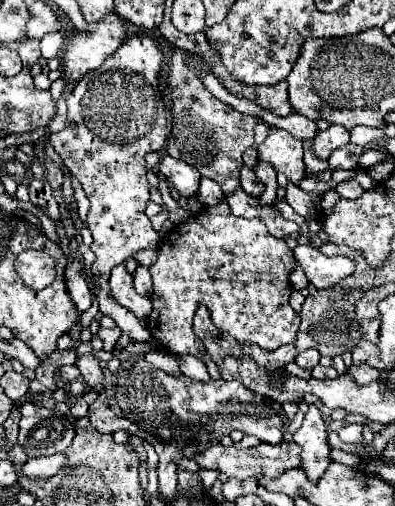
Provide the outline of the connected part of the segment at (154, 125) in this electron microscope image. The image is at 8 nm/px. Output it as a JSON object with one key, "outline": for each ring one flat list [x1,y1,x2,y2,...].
{"outline":[[137,34,127,38,115,54,111,54,97,70,91,70,81,78,81,84,75,84,69,92,69,122,65,132,57,132,57,140,53,140,55,152,63,158,69,172,81,182,91,208,87,212,87,224,93,234,91,250,95,252,95,262,91,266,91,274,99,280,99,312,103,316,111,316,115,324,137,342,145,342,151,338,151,332,145,328,141,320,135,318,129,310,123,310,121,304,111,300,109,292,109,274,111,268,125,262,131,254,151,248,155,250,161,242,159,234,153,230,151,220,145,216,145,208,149,202,149,182,145,176,145,154,149,150,161,150,167,142,167,108,161,98,159,88,159,72,163,66,165,54,159,48,159,42,149,34]]}

